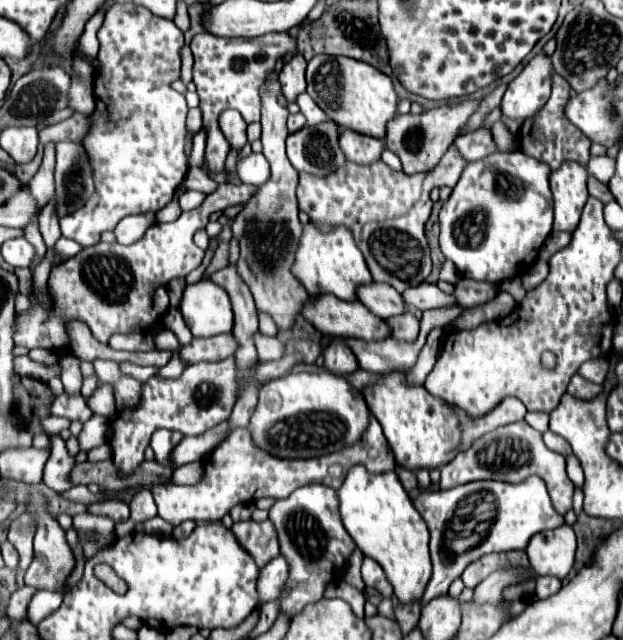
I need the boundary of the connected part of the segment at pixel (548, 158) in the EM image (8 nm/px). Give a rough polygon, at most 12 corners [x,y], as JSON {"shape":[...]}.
{"shape":[[553,73],[545,107],[519,133],[519,149],[553,171],[587,165],[589,139],[563,115],[569,83]]}

